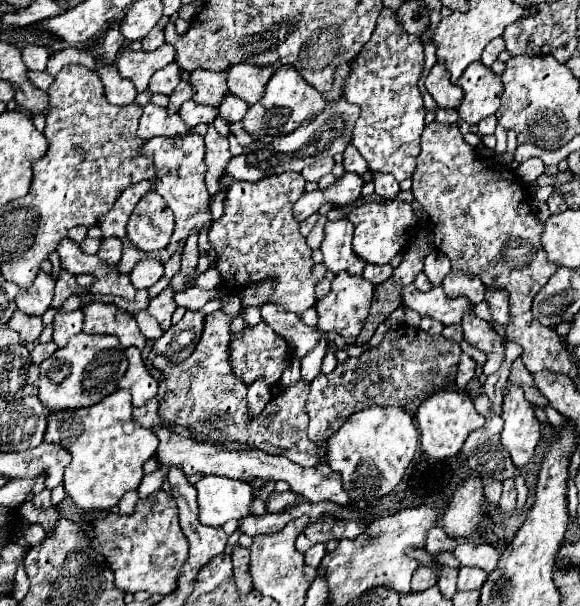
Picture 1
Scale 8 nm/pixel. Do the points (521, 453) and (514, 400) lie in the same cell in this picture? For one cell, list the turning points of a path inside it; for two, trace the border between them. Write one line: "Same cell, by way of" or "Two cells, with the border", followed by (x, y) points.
Same cell, by way of (511, 438)

